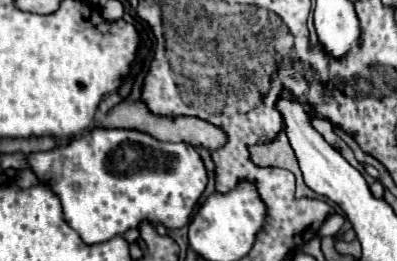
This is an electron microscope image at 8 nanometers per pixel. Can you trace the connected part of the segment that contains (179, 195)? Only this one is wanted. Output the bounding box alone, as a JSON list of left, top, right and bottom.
[29,128,207,244]

